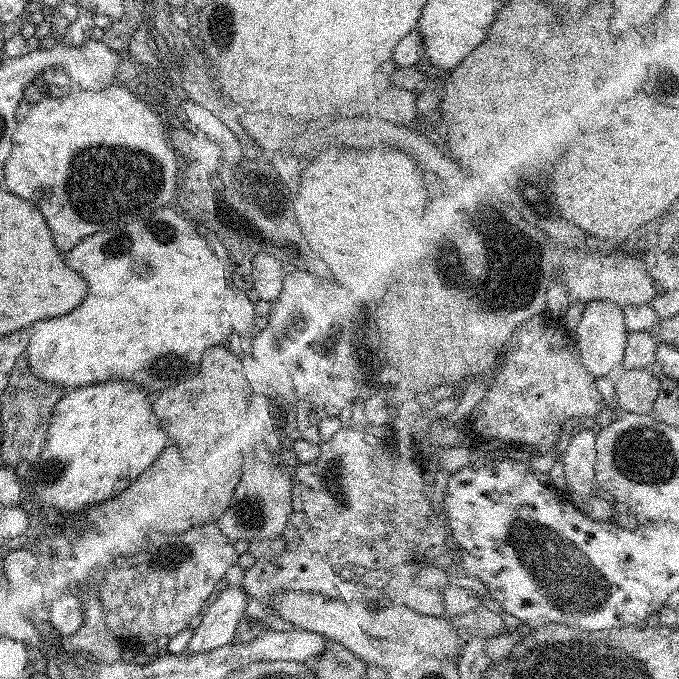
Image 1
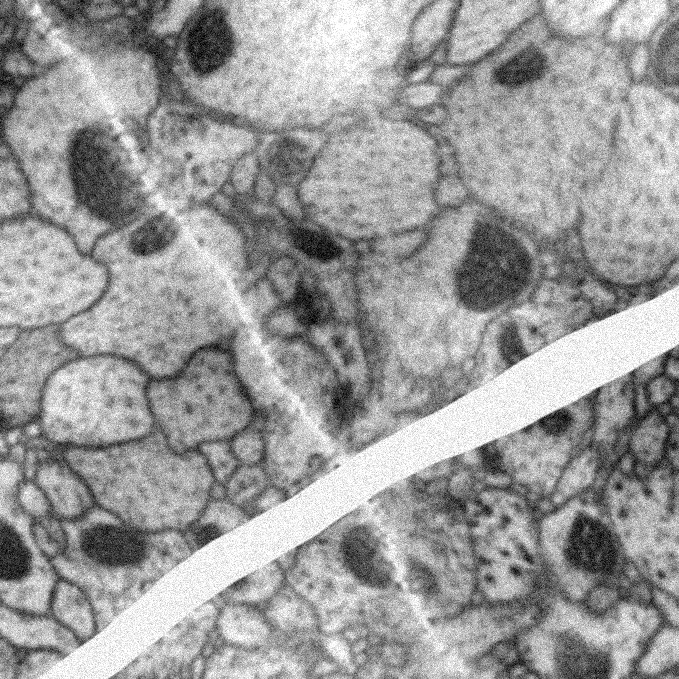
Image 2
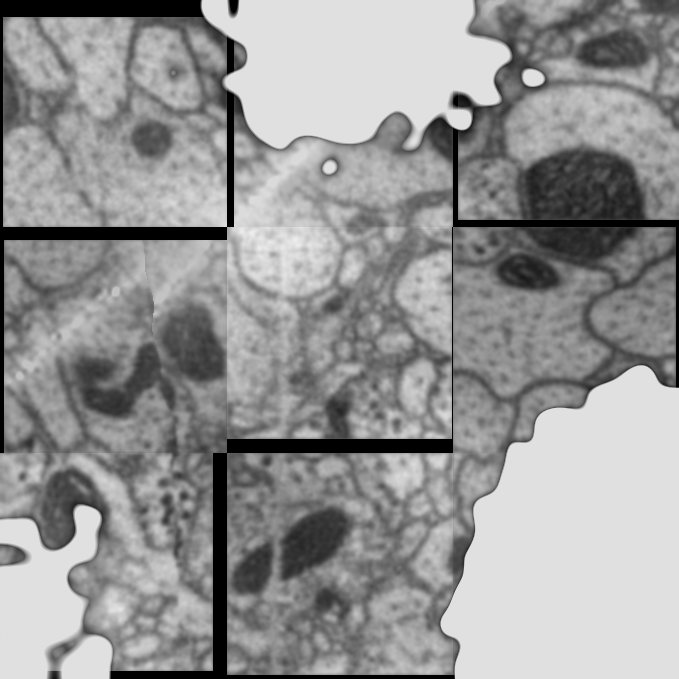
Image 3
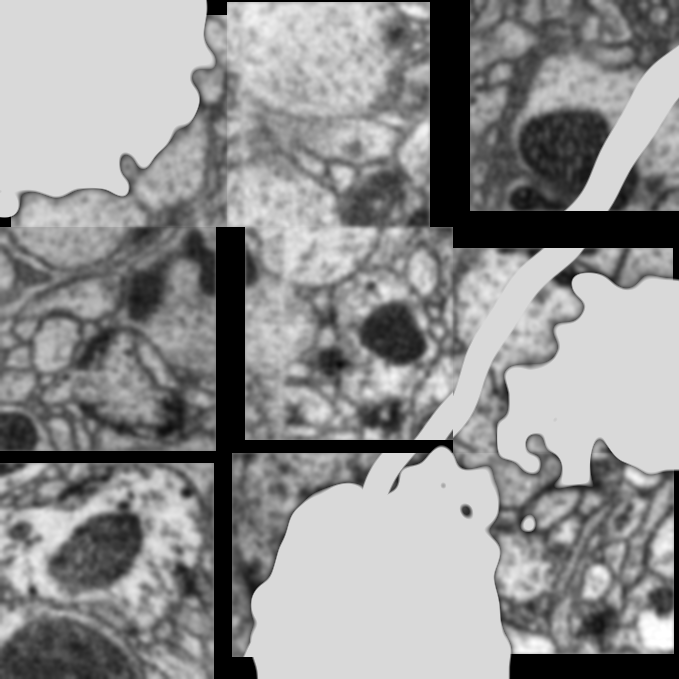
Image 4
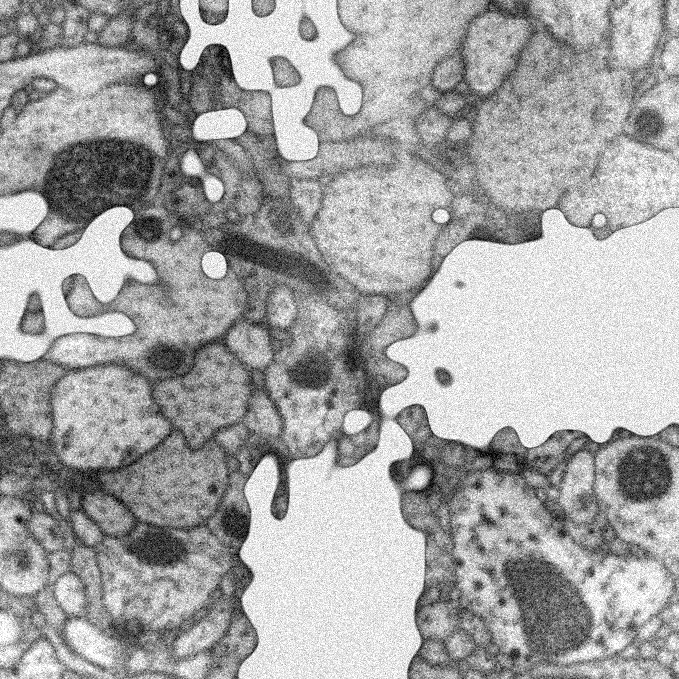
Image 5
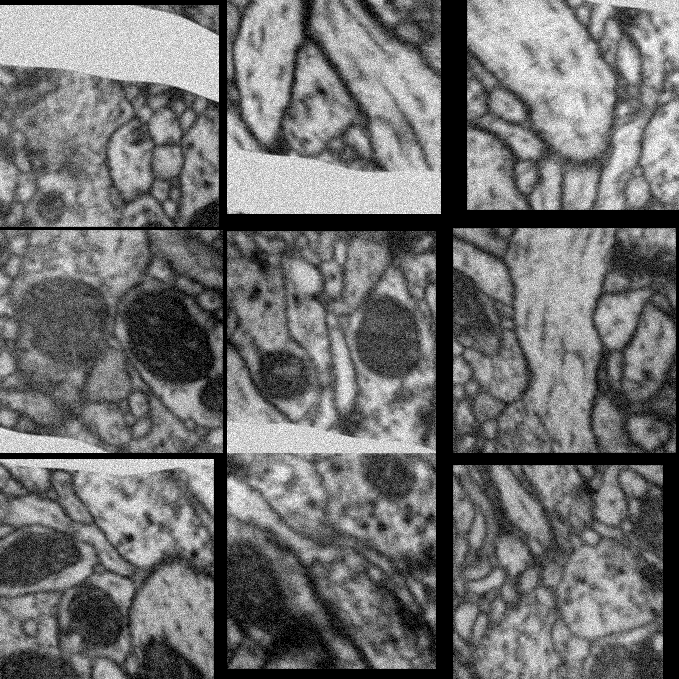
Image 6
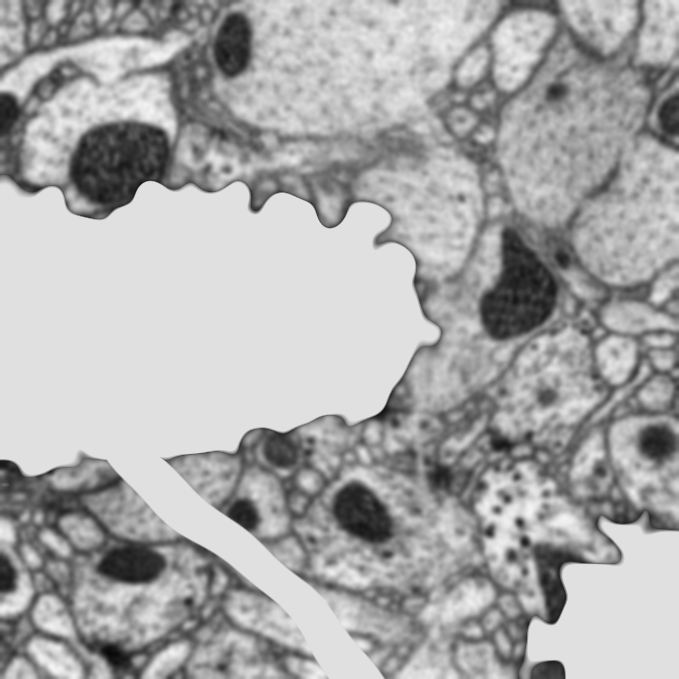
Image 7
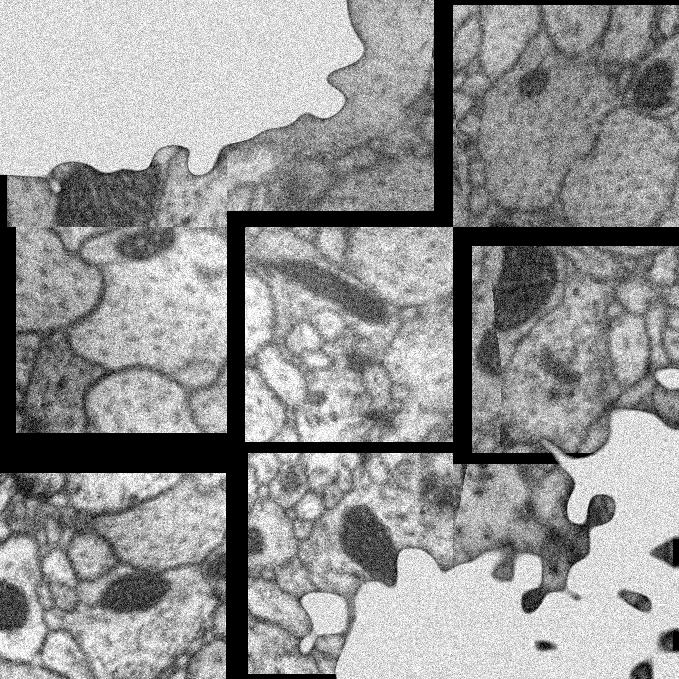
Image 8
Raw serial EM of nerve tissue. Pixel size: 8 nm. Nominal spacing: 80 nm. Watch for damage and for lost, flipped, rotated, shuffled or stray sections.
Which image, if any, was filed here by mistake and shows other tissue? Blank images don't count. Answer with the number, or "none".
6

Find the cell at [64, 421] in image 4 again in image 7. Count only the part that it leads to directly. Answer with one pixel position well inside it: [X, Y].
[590, 478]

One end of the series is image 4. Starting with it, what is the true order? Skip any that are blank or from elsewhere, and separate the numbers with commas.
4, 1, 5, 7, 8, 2, 3

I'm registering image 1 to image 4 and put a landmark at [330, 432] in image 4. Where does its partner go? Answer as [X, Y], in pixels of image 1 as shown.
[361, 429]

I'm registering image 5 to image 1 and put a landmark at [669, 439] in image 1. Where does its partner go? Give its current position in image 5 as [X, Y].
[669, 456]

